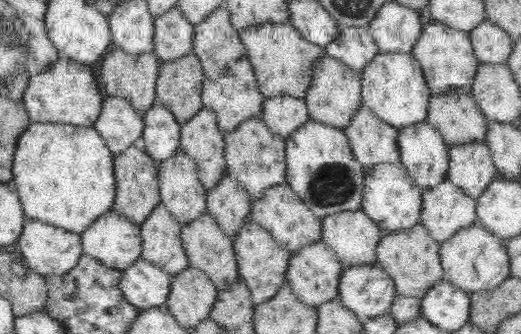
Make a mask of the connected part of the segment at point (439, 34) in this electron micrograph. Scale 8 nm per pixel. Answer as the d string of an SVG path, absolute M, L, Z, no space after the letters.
M425 18L421 35L410 53L419 62L431 94L443 93L451 88L468 89L471 87L479 61L471 48L469 32L460 31L443 22Z

